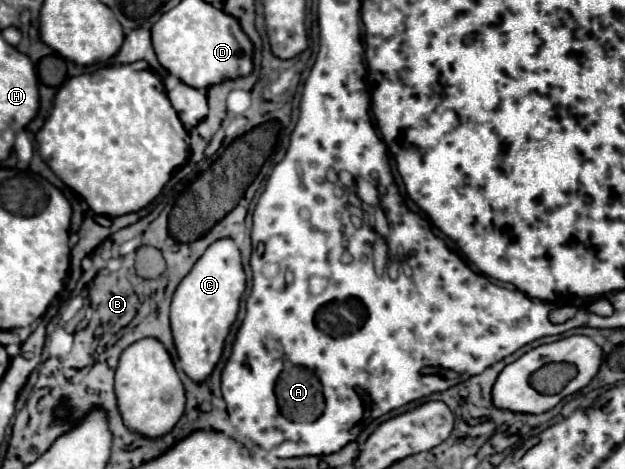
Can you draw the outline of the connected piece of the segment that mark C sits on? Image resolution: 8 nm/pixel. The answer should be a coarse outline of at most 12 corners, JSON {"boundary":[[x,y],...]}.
{"boundary":[[232,238],[208,246],[170,308],[180,364],[206,380],[246,274]]}

